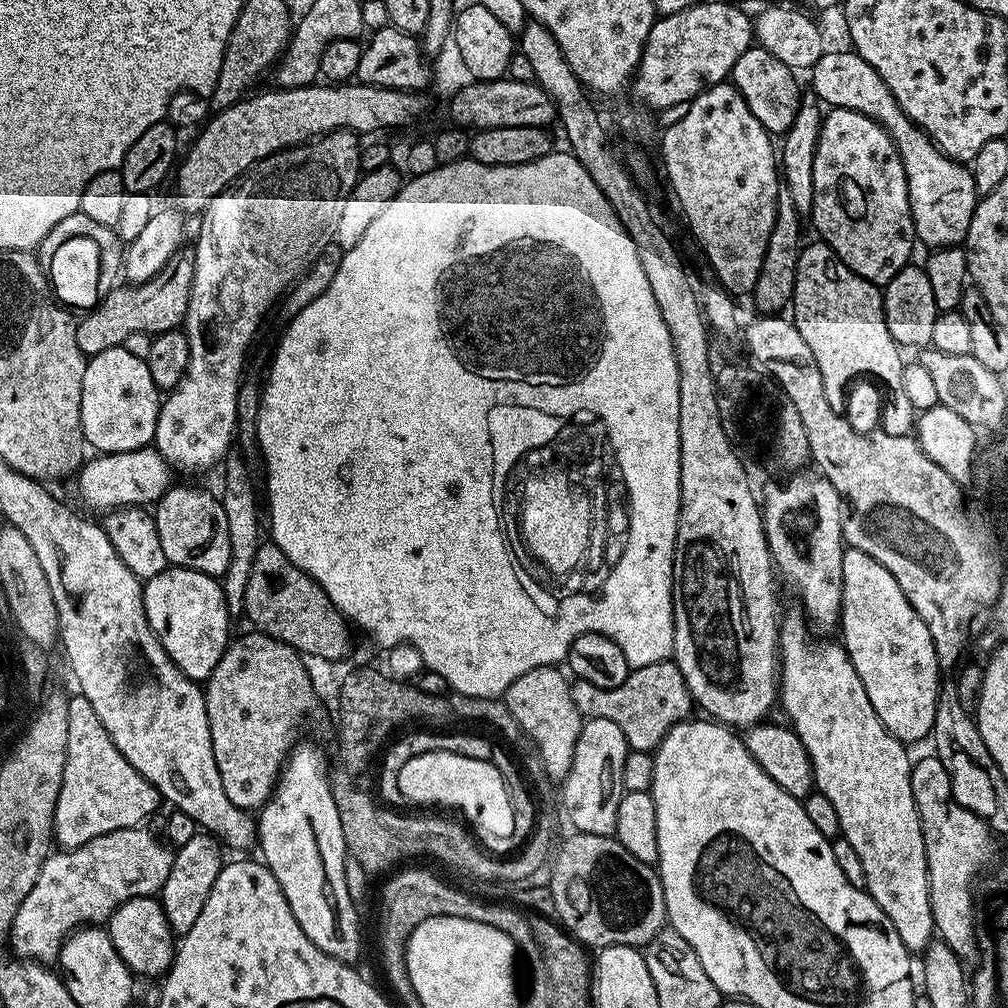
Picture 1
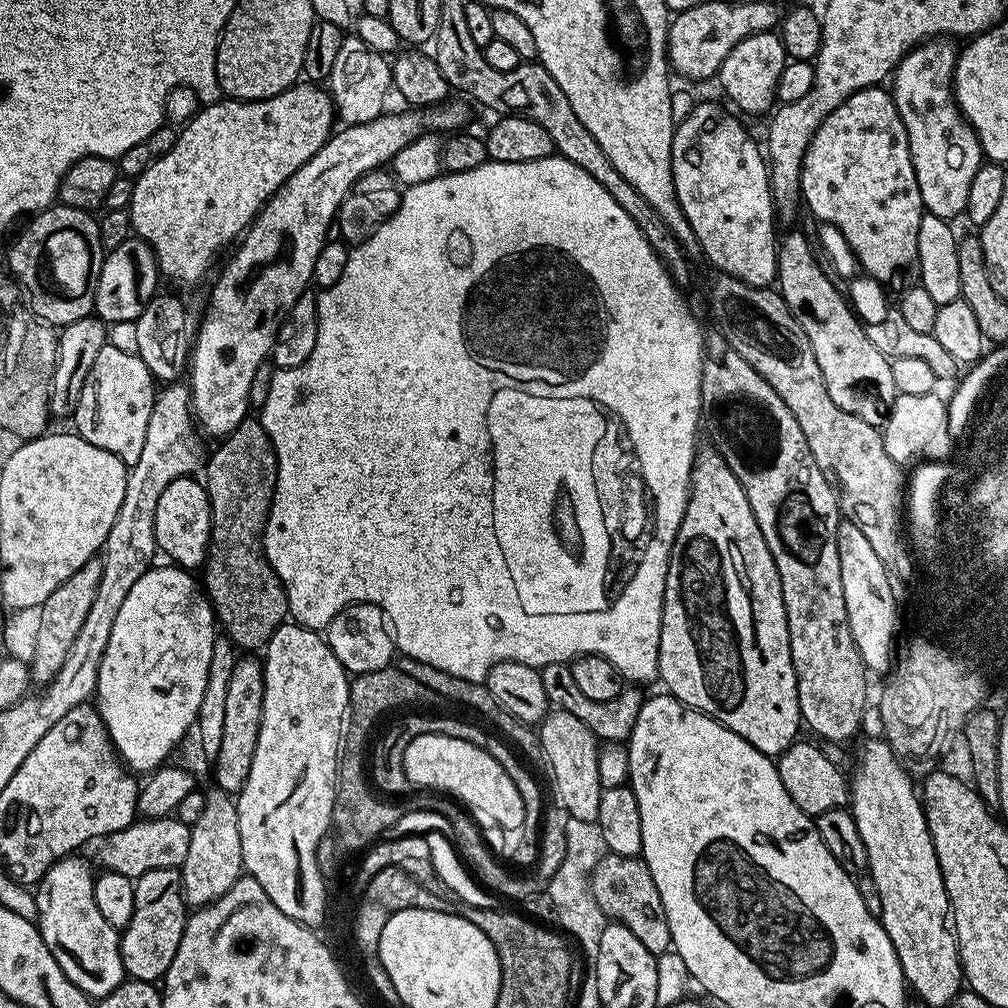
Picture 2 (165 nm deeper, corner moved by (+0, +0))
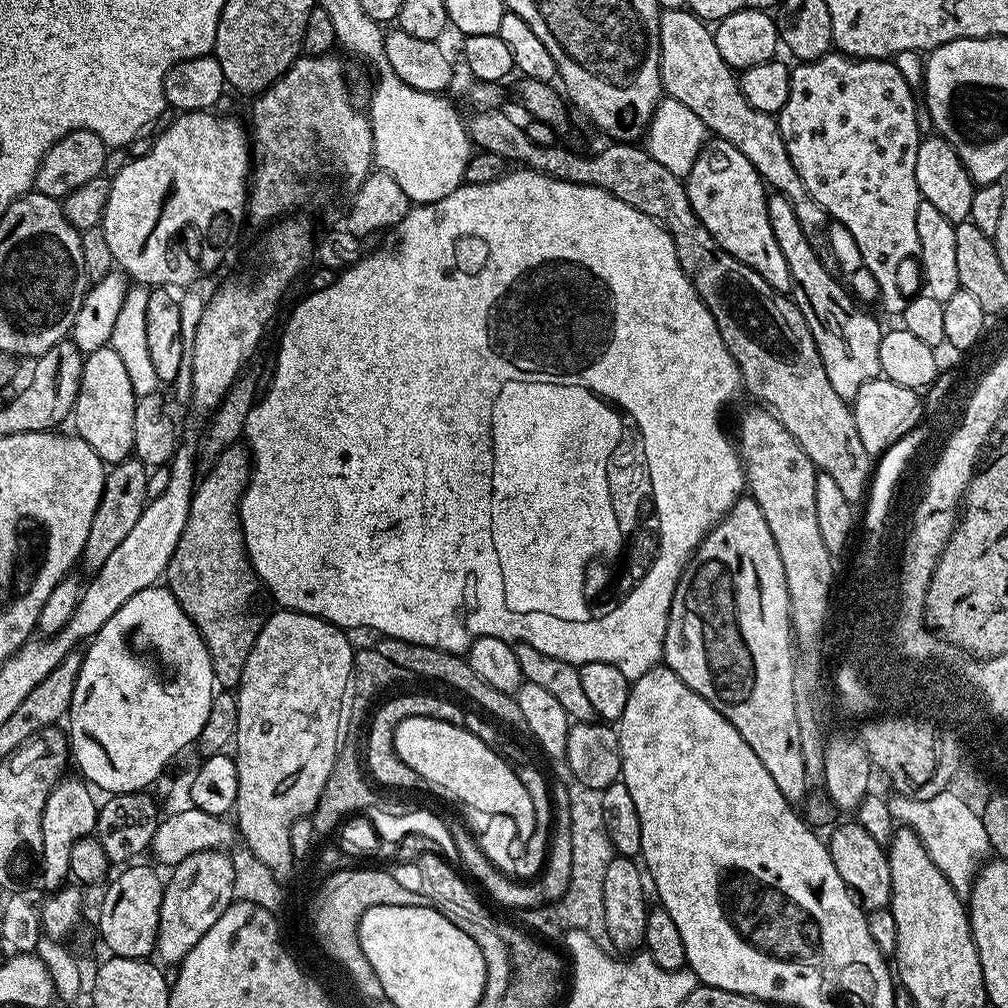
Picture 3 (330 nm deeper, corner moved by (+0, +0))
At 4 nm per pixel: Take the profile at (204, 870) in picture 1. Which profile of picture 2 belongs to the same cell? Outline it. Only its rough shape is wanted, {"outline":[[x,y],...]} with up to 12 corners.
{"outline":[[180,869],[135,877],[120,938],[131,979],[170,970],[190,915]]}

